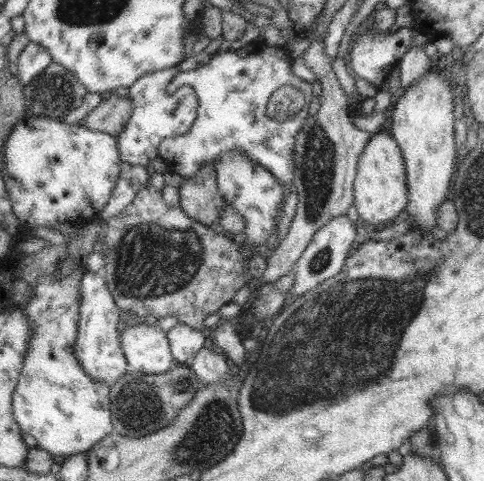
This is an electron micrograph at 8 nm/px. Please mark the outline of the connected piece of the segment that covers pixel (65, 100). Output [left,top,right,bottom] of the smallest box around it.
[19,62,87,121]

